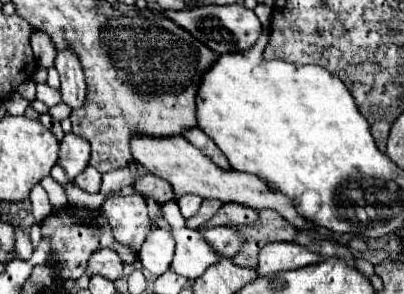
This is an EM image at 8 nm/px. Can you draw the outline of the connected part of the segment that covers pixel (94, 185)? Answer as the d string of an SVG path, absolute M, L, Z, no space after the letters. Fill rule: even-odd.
M87 166L77 178L75 178L75 184L79 188L83 188L85 192L99 192L99 186L101 186L101 174L97 172L97 168L93 166Z

